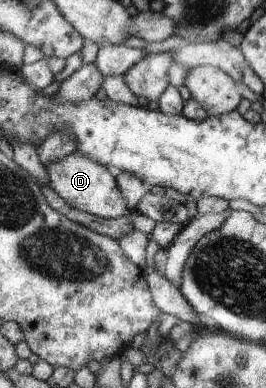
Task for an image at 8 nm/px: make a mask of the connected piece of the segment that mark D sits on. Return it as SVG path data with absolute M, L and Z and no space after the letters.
M81 151L68 154L65 158L51 161L47 166L49 184L69 204L82 211L90 212L99 218L118 219L131 212L128 200L116 179L116 172L104 164L89 158Z

